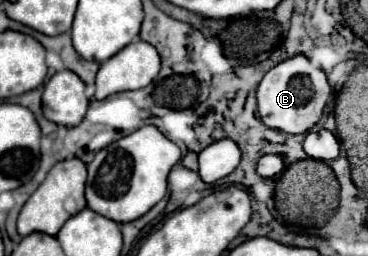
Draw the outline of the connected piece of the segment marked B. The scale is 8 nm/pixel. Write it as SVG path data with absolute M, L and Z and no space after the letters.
M295 55L271 71L265 73L263 81L257 89L257 103L259 103L259 117L261 121L281 133L299 135L309 133L323 115L323 109L331 97L331 87L327 77L321 69L313 67L305 55Z

